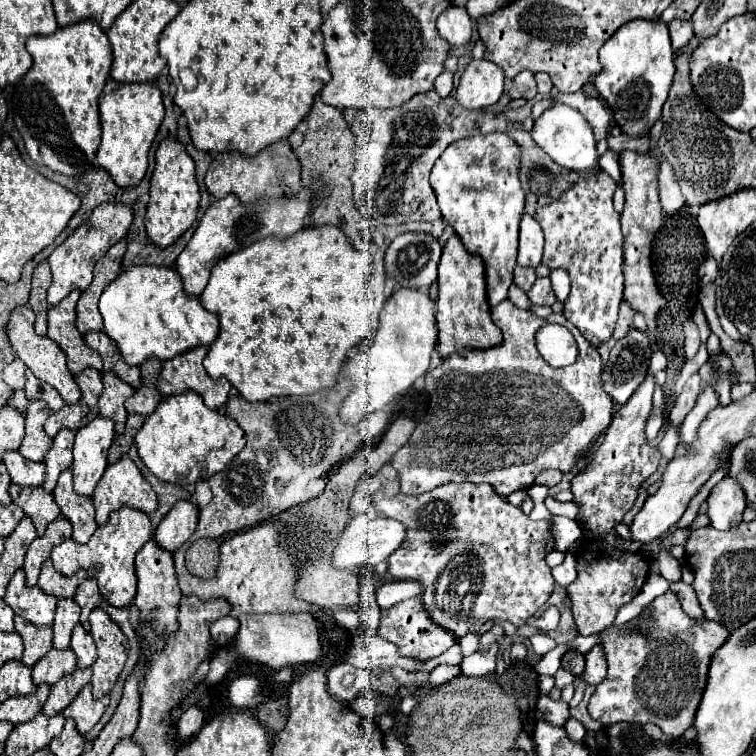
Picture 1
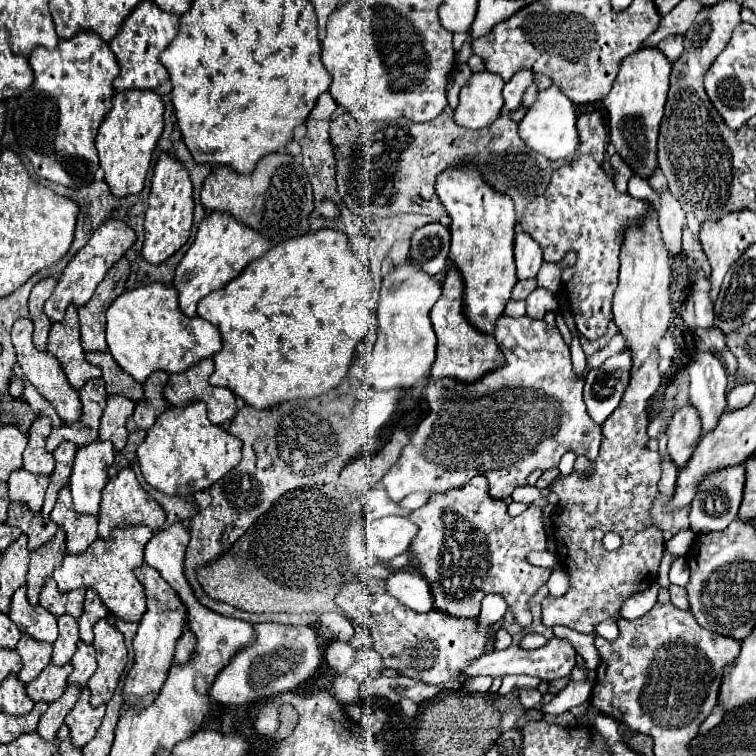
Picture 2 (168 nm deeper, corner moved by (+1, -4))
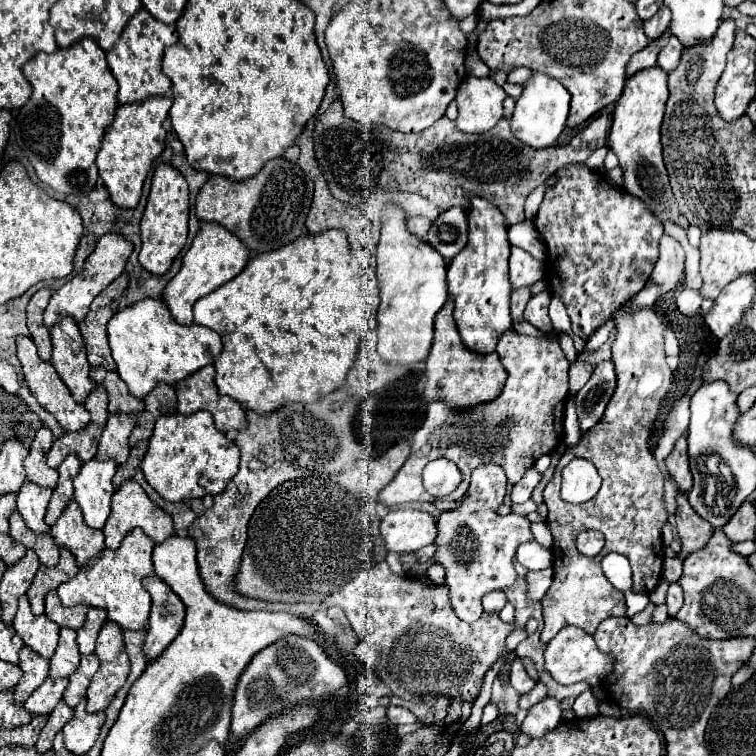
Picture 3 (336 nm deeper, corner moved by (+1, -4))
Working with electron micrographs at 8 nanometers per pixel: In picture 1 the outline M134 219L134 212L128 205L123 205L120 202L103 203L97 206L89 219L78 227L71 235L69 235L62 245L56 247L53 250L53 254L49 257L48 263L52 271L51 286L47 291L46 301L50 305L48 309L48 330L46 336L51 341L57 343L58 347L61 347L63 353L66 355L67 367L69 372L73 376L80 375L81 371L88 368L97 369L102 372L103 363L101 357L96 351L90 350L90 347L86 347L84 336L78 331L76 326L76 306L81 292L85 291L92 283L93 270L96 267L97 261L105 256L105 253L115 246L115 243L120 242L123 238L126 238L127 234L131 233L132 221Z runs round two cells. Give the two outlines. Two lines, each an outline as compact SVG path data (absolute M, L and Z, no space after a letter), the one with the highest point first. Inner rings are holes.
M120 202L103 203L97 206L89 219L69 235L62 245L53 250L48 263L52 271L51 286L47 291L46 301L50 306L58 305L69 293L78 290L85 291L92 283L93 270L97 261L115 246L115 243L126 238L131 233L134 212L128 205Z
M78 290L62 299L58 305L48 309L48 330L46 336L57 343L66 355L67 367L73 376L88 368L102 372L103 363L96 351L86 347L84 336L76 326L76 306L81 296Z

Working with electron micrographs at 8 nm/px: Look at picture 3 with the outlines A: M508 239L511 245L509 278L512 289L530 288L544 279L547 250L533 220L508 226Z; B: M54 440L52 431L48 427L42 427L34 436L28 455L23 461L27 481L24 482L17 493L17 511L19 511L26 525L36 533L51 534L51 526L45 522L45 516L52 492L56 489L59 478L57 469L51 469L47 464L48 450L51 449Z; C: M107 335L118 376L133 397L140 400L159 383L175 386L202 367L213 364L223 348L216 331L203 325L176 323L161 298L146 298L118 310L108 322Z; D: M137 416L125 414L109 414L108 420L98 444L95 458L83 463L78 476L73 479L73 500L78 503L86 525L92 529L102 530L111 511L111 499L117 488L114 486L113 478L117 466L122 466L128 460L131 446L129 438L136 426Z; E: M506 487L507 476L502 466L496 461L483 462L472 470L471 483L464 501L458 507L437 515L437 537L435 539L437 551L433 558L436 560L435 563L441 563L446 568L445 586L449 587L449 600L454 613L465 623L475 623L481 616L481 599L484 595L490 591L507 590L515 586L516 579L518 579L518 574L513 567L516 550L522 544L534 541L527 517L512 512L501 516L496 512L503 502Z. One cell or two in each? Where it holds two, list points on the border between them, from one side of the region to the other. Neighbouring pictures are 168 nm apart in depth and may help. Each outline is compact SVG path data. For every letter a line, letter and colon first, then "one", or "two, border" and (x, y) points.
A: two, border (511, 246), (523, 248), (543, 263)
B: two, border (27, 480), (40, 486), (52, 490)
C: one
D: two, border (94, 458), (99, 460), (111, 459), (117, 465)
E: one

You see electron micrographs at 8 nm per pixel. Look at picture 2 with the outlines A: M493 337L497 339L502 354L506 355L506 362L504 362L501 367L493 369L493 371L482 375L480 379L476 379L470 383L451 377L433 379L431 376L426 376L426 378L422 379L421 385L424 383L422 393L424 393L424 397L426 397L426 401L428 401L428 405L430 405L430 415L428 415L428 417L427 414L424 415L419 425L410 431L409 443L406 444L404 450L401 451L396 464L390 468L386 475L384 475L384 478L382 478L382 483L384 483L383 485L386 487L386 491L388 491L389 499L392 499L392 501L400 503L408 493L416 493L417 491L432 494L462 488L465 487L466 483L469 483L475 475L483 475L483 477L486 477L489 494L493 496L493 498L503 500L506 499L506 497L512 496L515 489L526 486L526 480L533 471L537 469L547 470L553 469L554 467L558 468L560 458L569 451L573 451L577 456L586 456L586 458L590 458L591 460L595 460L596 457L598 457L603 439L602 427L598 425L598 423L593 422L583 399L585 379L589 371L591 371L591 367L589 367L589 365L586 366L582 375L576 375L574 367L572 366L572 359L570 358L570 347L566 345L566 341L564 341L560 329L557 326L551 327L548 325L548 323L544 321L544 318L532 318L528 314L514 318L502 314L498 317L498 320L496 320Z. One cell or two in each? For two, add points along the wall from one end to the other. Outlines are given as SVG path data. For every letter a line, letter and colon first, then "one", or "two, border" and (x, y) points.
A: one

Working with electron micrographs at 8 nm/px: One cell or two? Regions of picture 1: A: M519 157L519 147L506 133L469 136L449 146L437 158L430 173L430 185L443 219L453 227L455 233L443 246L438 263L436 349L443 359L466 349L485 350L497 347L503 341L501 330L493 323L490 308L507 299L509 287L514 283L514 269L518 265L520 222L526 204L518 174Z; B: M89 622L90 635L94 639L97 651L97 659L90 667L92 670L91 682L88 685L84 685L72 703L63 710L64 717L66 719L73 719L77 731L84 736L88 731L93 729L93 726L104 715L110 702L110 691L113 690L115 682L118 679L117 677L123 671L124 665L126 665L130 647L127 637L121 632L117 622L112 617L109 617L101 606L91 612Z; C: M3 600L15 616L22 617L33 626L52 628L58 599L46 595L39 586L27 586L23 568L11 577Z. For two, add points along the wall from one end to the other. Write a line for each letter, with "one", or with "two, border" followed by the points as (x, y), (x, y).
A: two, border (455, 233), (464, 248), (481, 260), (484, 267), (486, 298), (490, 307)
B: two, border (90, 683), (91, 695), (94, 698), (109, 694)
C: one

